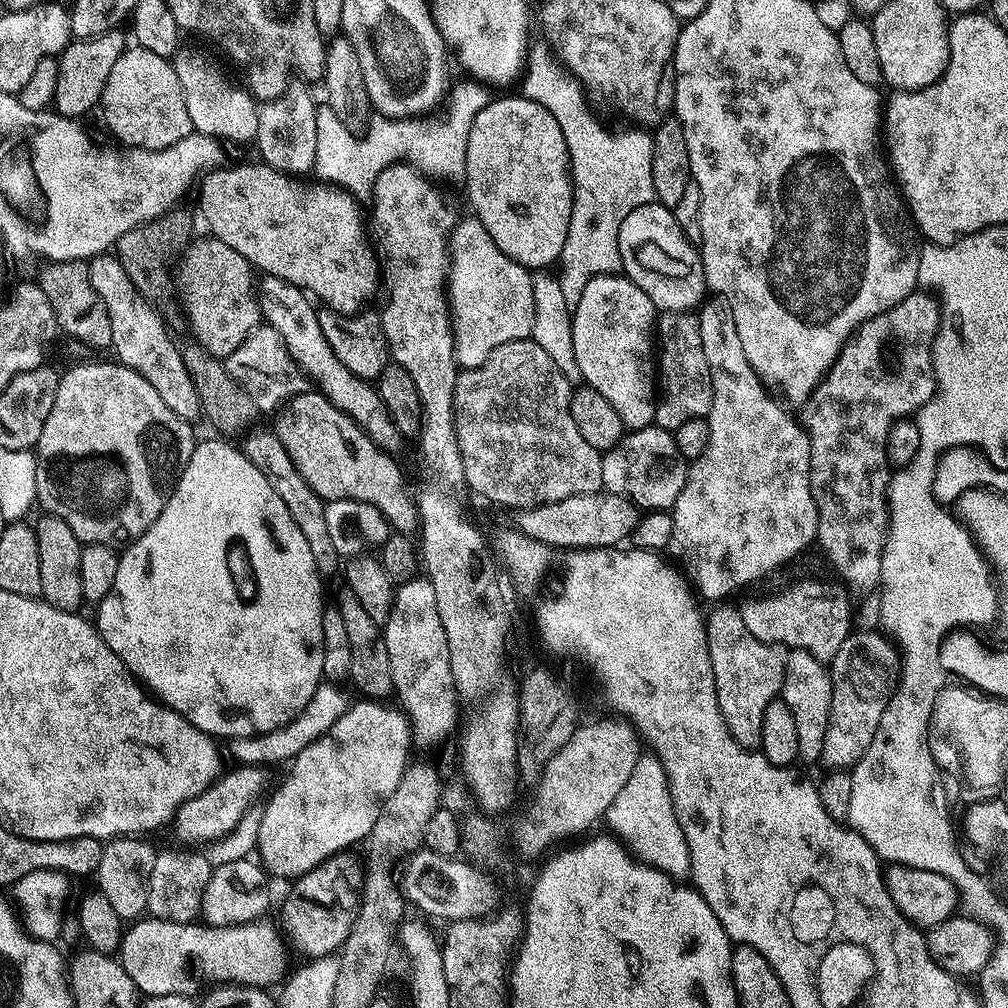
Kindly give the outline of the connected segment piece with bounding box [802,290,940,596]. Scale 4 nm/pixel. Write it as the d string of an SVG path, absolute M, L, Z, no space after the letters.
M924 290L911 292L905 300L898 302L898 306L894 306L874 318L870 318L860 327L855 336L844 345L844 349L840 351L839 358L832 363L832 368L825 374L820 385L812 391L808 401L802 405L802 412L804 412L802 424L807 431L808 441L810 442L810 470L808 471L808 477L812 487L812 497L818 510L815 543L818 545L818 548L820 544L825 558L832 563L833 570L841 576L839 579L842 581L843 587L852 594L857 592L858 595L864 596L867 592L873 591L872 593L875 593L881 587L882 554L884 553L884 543L888 540L888 481L890 479L890 465L888 463L888 455L886 454L886 438L888 437L890 426L896 420L902 420L919 413L921 406L931 396L936 394L936 375L932 369L932 340L936 337L939 325L940 306L936 298Z

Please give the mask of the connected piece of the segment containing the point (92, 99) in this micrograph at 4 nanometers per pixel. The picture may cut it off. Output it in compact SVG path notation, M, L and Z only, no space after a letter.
M119 31L107 32L96 40L73 39L61 51L58 57L58 86L54 101L55 111L71 120L80 120L93 107L99 105L106 78L110 78L110 70L114 70L114 62L118 62L120 55L126 50L126 43L120 37Z

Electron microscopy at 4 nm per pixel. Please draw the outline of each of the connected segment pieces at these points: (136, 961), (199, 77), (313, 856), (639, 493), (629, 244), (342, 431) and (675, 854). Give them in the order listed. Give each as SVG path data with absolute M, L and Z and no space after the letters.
M140 918L125 931L118 945L118 959L126 974L130 974L133 989L137 993L144 992L145 997L183 993L184 972L188 971L192 971L200 980L209 980L212 986L268 990L271 984L279 985L289 971L289 945L281 929L266 921L261 918L250 924L213 928L200 922L179 924L169 920Z
M200 60L196 68L176 68L180 85L186 98L186 110L195 131L203 136L213 136L221 142L228 140L255 141L258 130L258 104L247 87L231 84L218 69Z
M361 699L361 704L345 707L344 712L338 718L338 722L334 722L334 726L330 726L330 730L324 736L318 737L314 742L310 742L306 746L306 750L302 750L302 754L298 754L295 760L291 761L288 777L280 784L280 789L273 794L268 800L268 805L263 805L260 813L260 825L258 826L258 838L256 839L256 852L261 865L273 877L276 876L292 876L291 878L299 878L304 873L309 872L311 868L316 868L324 860L343 853L351 844L367 841L370 830L374 830L374 822L378 822L378 814L382 810L382 806L386 804L394 790L398 786L399 780L402 778L405 769L410 764L408 758L408 747L413 747L412 729L410 720L407 715L399 707L387 708L387 703L377 702L375 699Z
M655 426L625 431L623 438L601 455L600 461L603 491L621 495L648 510L670 510L676 505L690 467L678 450L675 435Z
M653 202L630 210L618 230L618 250L623 275L633 280L660 312L691 312L705 303L704 267L697 245L682 234L673 209Z
M319 390L293 396L275 417L274 434L294 462L298 474L320 499L370 502L397 533L412 534L418 528L418 504L408 497L400 468L368 437L369 433L338 410Z
M641 755L640 761L634 766L634 774L630 774L630 782L622 786L622 794L618 794L618 798L614 798L608 808L606 824L612 827L611 835L639 863L656 868L659 872L666 872L677 882L683 881L686 874L691 873L686 838L674 814L668 780L655 756Z

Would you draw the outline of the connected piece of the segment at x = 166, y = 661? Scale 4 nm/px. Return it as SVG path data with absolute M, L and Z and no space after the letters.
M224 438L215 439L201 439L197 443L192 457L183 465L172 494L168 497L168 505L160 517L152 523L148 532L143 532L119 553L114 586L95 609L94 627L106 646L118 654L118 658L144 688L161 704L173 708L178 715L189 720L195 728L207 732L213 738L257 736L289 724L303 710L306 702L310 702L314 690L321 684L324 674L322 618L326 604L320 601L322 577L316 570L314 554L310 554L310 545L306 543L306 538L302 538L302 530L294 526L294 518L290 518L286 502L278 498L274 486L264 477L264 472L258 470L258 466L254 466L254 462L250 462L239 447L232 445L235 443Z

